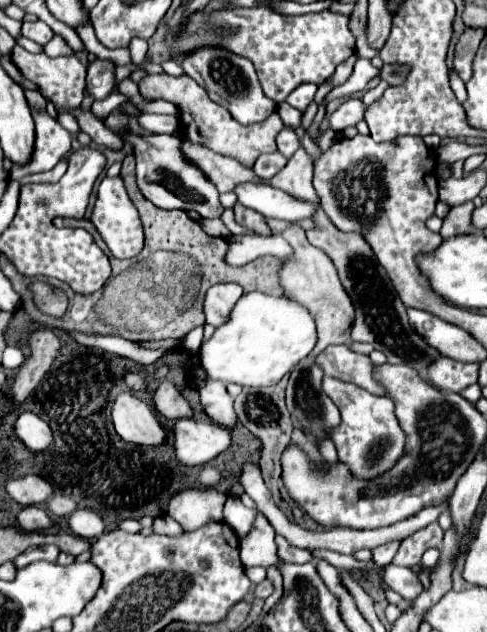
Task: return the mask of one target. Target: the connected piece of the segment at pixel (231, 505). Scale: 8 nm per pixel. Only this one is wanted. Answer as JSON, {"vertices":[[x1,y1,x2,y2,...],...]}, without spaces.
{"vertices":[[229,496,223,508,223,521,237,536,244,537,254,523,256,512,256,509,245,507,239,497]]}

